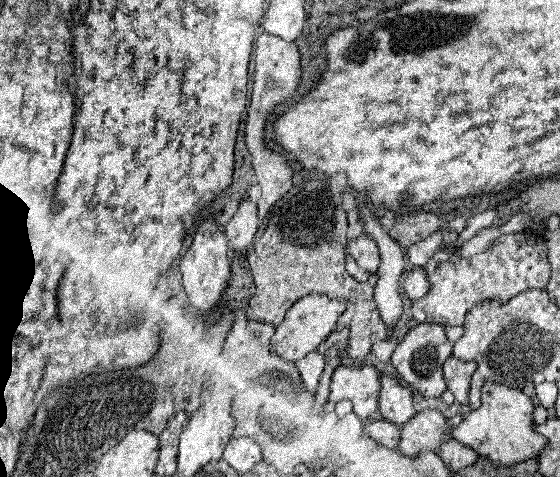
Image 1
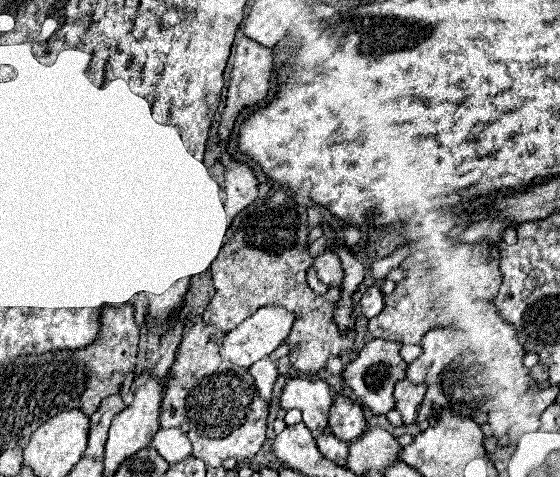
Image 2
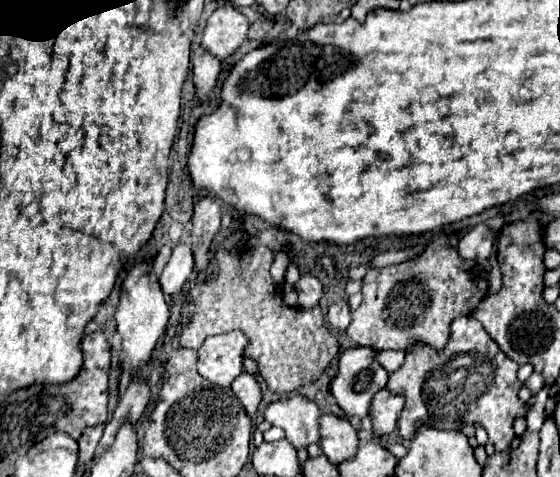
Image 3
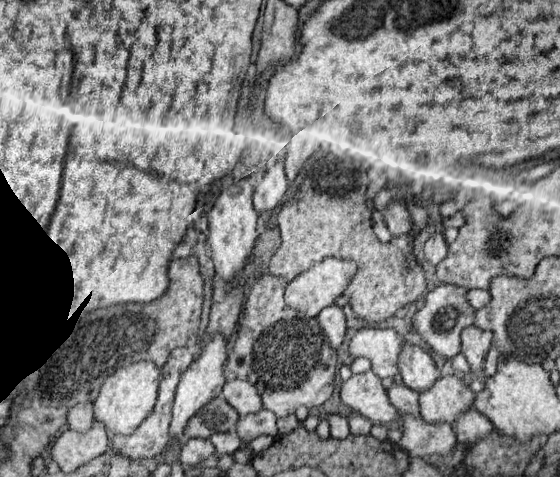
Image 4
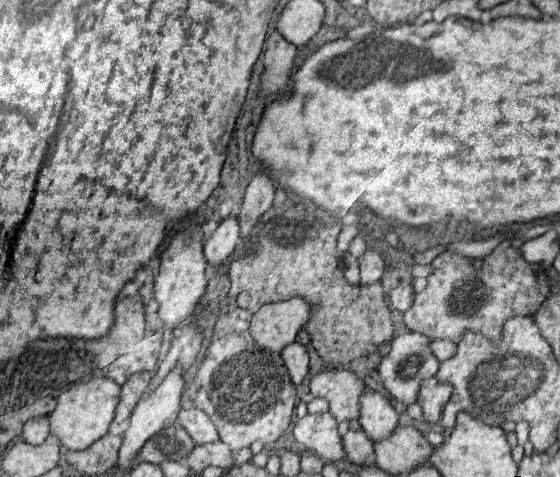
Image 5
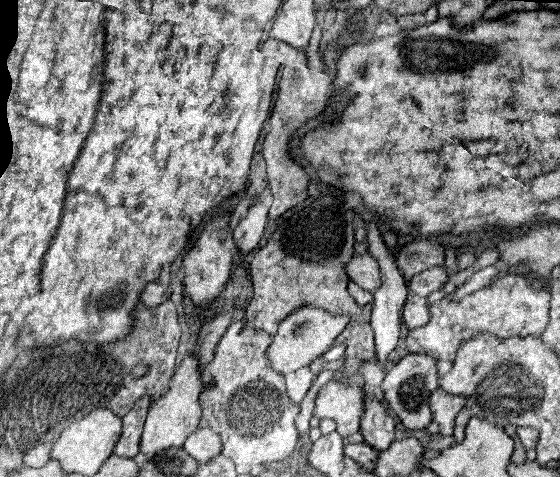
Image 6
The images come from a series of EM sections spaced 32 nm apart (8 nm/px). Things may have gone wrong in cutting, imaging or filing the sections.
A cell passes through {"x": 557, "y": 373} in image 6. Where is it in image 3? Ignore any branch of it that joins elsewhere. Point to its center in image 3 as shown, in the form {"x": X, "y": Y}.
{"x": 471, "y": 382}

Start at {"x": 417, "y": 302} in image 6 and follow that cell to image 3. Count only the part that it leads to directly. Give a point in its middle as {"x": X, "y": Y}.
{"x": 338, "y": 315}

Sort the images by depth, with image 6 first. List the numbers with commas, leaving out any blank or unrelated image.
6, 1, 2, 4, 5, 3

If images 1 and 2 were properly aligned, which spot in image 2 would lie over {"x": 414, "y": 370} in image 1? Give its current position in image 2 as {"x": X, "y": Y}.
{"x": 365, "y": 386}

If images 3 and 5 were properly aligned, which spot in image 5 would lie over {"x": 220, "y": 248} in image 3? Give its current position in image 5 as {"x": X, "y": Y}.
{"x": 268, "y": 231}

